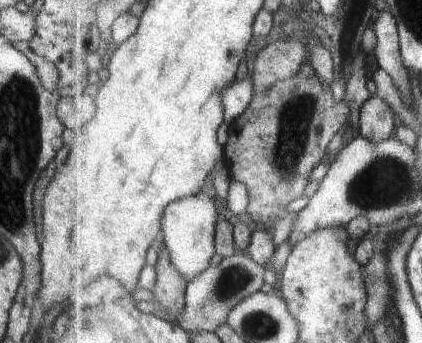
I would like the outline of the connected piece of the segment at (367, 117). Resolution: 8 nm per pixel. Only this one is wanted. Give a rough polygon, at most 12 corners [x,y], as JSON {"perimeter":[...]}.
{"perimeter":[[379,94],[362,108],[359,134],[384,141],[396,131],[396,111]]}

